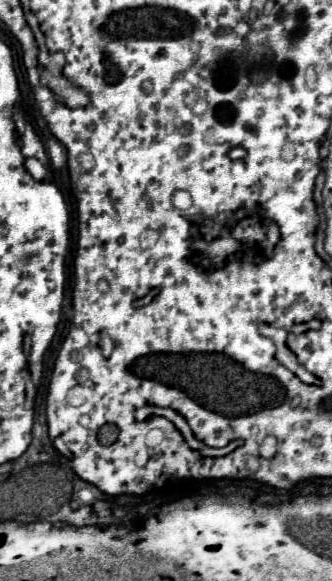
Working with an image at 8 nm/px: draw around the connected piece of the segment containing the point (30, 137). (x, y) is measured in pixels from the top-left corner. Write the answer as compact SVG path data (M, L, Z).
M31 124L25 126L25 136L23 136L23 150L27 152L27 158L29 156L35 156L43 166L49 166L49 156L45 152L45 146L41 144L41 140L37 138L37 134Z

